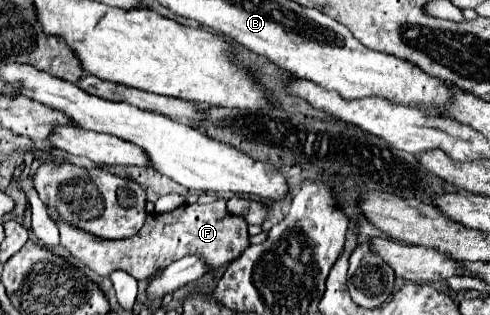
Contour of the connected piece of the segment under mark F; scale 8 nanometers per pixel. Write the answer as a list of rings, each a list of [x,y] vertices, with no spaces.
[[[217,200],[211,204],[185,204],[169,214],[149,214],[139,234],[123,240],[107,240],[107,238],[93,238],[93,234],[61,220],[53,206],[47,206],[51,220],[57,222],[61,232],[61,244],[81,262],[85,262],[91,270],[101,276],[109,276],[115,270],[123,270],[137,278],[145,280],[157,270],[169,266],[171,262],[187,256],[197,254],[207,260],[213,270],[219,266],[237,260],[245,248],[249,248],[249,234],[247,224],[239,216],[231,216],[225,208],[225,200]]]

